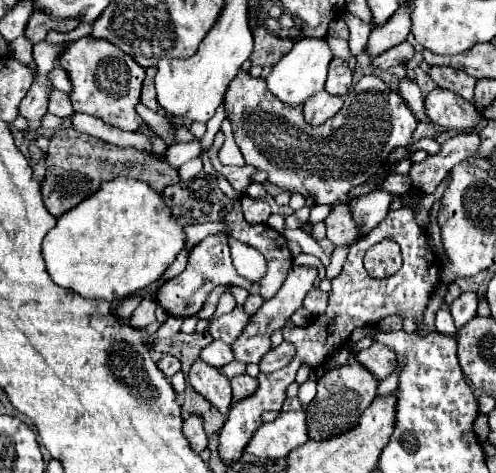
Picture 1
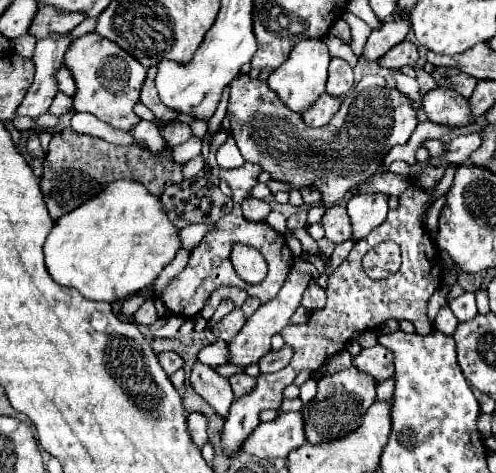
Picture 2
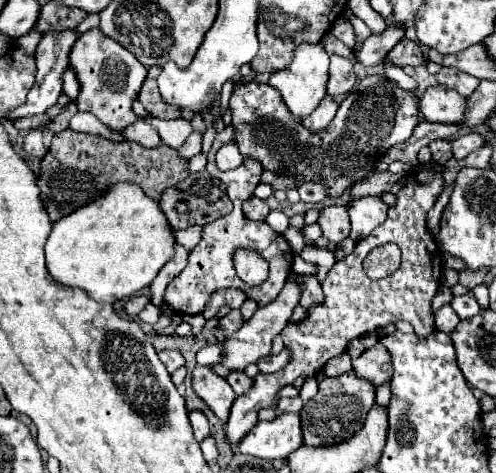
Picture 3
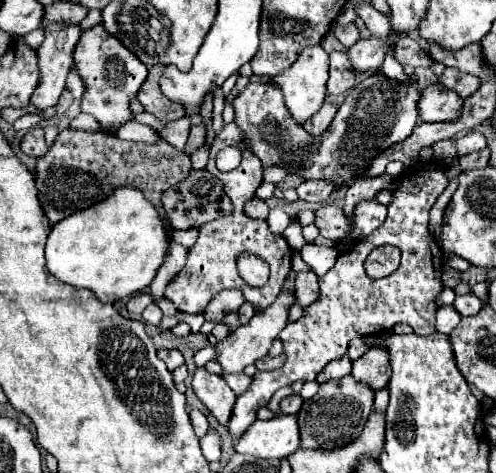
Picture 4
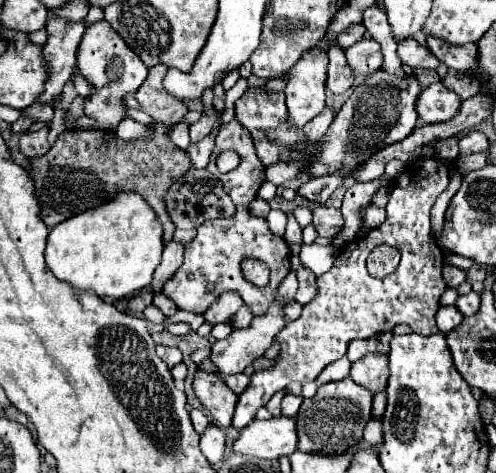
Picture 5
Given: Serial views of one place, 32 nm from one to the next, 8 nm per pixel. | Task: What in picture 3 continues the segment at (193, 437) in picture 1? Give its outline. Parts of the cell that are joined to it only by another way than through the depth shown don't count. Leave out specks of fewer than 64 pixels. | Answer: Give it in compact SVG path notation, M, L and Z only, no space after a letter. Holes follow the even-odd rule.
M194 410L194 412L188 414L188 418L190 418L190 426L192 426L196 442L202 442L208 436L208 420L206 420L206 416L202 412Z

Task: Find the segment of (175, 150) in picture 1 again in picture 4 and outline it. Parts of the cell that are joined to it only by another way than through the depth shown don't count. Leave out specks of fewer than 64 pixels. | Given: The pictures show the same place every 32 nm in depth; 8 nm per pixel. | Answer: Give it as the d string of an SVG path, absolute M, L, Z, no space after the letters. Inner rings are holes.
M202 124L202 126L192 126L192 132L190 132L188 142L186 142L186 146L184 146L182 152L184 152L186 156L192 156L192 154L202 146L202 142L204 142L204 134L206 134L204 124Z

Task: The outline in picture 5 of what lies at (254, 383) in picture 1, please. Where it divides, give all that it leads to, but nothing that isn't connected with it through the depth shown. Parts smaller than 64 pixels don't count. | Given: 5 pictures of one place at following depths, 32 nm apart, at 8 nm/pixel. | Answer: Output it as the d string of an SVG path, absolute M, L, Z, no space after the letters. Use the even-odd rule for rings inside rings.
M236 374L236 376L224 376L224 382L236 392L236 394L242 394L248 384L250 384L250 378L246 374Z

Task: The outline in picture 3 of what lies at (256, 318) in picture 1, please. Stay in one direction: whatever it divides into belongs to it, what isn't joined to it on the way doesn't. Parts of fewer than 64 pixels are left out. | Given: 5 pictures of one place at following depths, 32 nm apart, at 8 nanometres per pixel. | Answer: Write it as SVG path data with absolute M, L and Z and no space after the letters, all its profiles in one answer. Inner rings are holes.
M290 274L290 278L286 280L284 288L280 290L280 296L276 300L272 300L272 304L266 304L264 308L258 308L254 312L254 316L244 322L244 326L228 340L224 340L224 358L222 358L222 364L228 366L230 370L244 370L248 364L252 362L258 362L262 356L268 356L270 354L270 348L272 348L272 338L276 334L280 334L286 324L290 322L290 316L294 312L294 308L298 306L300 302L300 274Z

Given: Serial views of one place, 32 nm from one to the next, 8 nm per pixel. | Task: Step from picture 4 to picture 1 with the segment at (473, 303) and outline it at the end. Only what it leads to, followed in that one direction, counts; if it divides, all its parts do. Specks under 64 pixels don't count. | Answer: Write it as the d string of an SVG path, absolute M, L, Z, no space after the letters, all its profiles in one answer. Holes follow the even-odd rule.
M464 292L452 302L450 312L454 318L456 330L460 330L468 320L472 320L476 316L476 308L478 308L478 298L474 292Z

